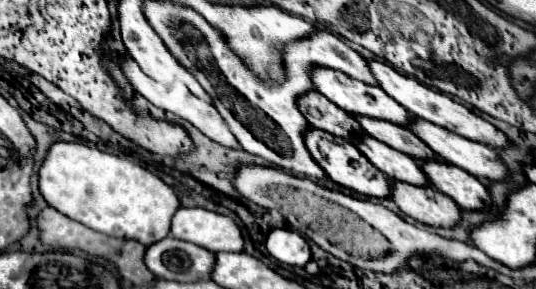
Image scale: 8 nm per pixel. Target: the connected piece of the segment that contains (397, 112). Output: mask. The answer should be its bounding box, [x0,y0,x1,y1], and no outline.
[313,69,415,127]

